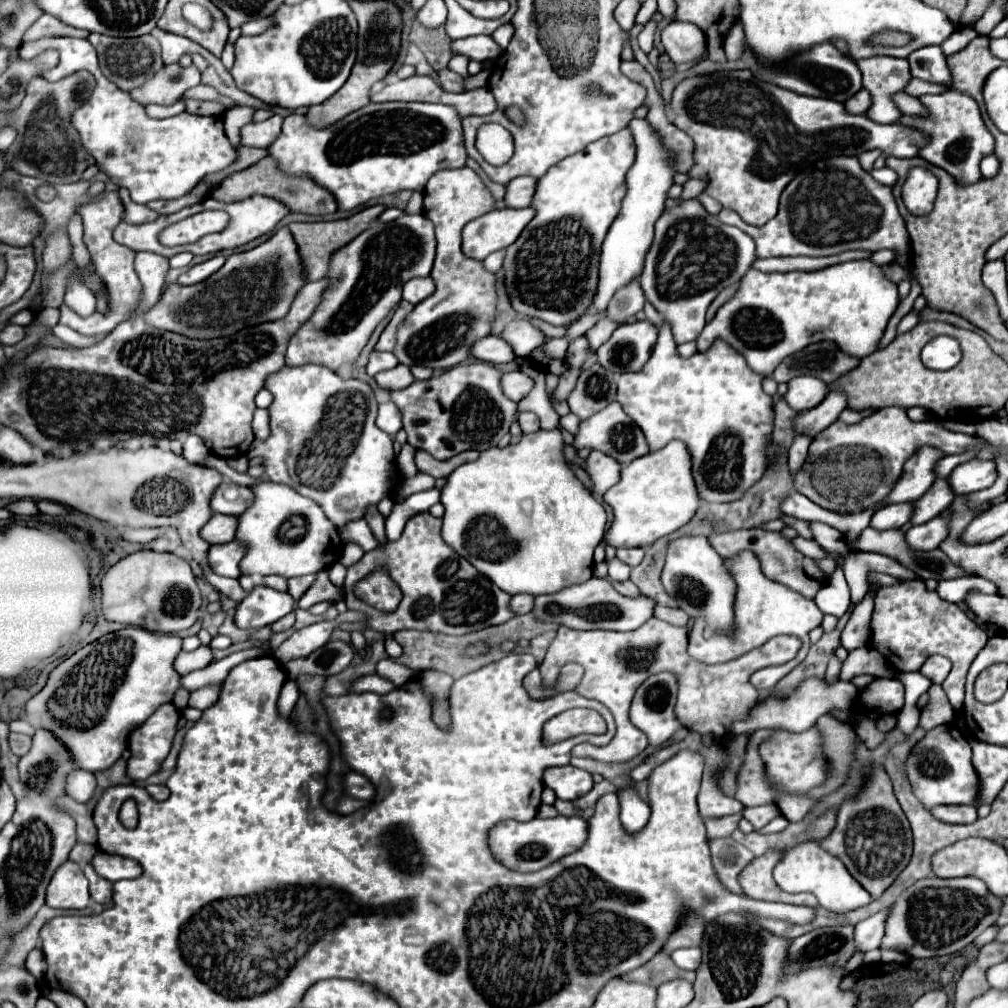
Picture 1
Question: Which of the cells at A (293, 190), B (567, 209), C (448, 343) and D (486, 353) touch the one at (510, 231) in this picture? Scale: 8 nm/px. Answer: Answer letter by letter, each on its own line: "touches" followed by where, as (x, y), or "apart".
A: apart
B: touches (523, 229)
C: touches (461, 236)
D: apart

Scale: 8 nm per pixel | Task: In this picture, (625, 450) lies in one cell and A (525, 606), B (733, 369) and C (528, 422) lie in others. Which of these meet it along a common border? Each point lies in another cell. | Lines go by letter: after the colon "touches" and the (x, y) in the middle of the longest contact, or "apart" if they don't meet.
A: apart
B: touches (634, 423)
C: apart

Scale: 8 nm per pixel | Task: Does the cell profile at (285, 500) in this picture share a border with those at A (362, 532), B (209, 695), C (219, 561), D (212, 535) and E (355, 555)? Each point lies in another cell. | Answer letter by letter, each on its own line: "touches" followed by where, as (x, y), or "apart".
A: touches (339, 536)
B: apart
C: touches (243, 555)
D: touches (236, 527)
E: touches (341, 552)

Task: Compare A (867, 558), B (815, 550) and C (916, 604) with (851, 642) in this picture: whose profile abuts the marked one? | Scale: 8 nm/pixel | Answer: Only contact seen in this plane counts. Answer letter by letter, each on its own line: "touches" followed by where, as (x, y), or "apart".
A: touches (862, 598)
B: apart
C: touches (870, 619)

